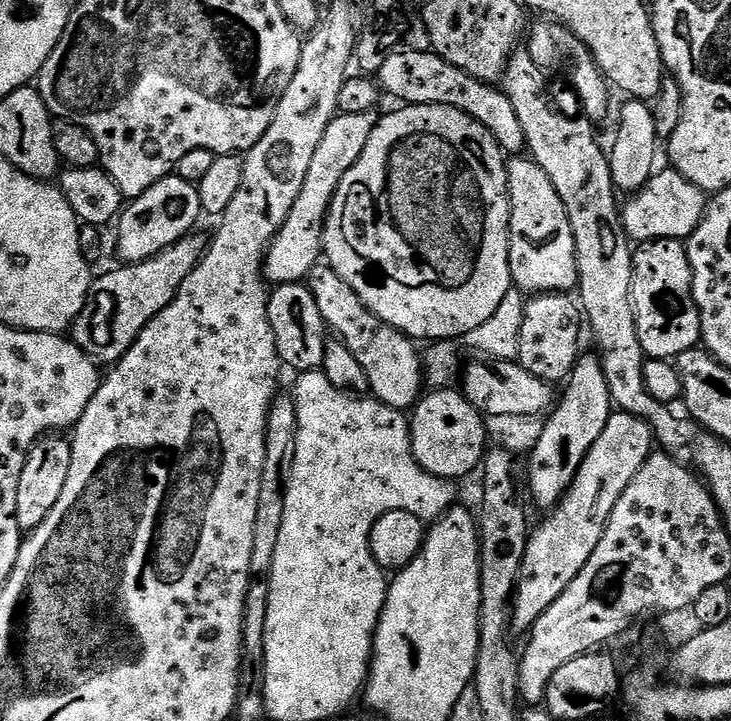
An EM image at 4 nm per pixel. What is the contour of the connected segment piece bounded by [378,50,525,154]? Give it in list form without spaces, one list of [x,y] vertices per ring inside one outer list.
[[[429,50],[426,52],[403,52],[390,54],[386,62],[382,62],[378,73],[378,87],[381,93],[393,96],[405,105],[425,104],[426,106],[446,106],[457,108],[474,118],[491,134],[508,154],[520,154],[525,151],[522,126],[518,126],[518,114],[514,114],[514,106],[510,106],[510,98],[504,96],[499,87],[484,84],[478,78],[458,70],[458,66],[450,66],[442,57]]]

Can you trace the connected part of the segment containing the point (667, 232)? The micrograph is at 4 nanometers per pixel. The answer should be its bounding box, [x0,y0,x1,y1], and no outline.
[620,166,706,241]

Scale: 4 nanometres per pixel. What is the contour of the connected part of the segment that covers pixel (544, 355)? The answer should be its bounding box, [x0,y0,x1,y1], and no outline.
[517,292,582,384]

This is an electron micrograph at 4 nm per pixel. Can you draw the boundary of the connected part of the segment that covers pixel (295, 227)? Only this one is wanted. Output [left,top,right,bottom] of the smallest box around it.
[262,111,377,285]

